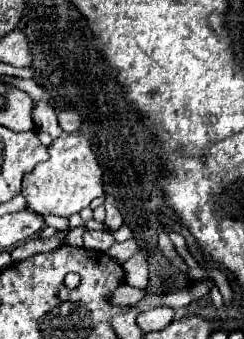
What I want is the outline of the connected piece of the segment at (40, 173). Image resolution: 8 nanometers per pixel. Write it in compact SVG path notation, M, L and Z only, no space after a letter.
M79 130L63 132L49 146L49 160L39 162L39 166L23 176L21 194L25 196L27 206L37 214L55 216L71 216L75 212L81 212L91 204L93 198L103 196L103 172L97 164L89 140L79 134Z

